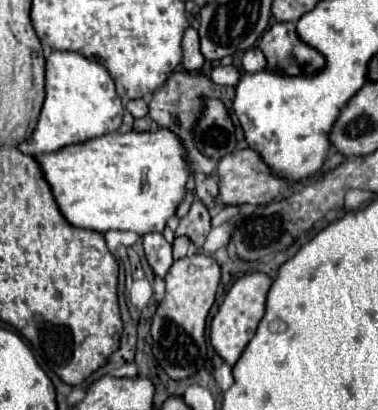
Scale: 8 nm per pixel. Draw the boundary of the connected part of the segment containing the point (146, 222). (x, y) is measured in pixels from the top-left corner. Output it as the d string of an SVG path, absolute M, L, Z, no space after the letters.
M160 128L156 132L128 132L128 134L106 134L80 144L64 146L58 152L34 156L42 176L46 178L62 216L78 228L88 228L96 232L108 230L130 230L140 236L146 232L162 232L166 222L176 214L176 208L186 192L188 182L188 162L184 158L184 144L180 138Z

